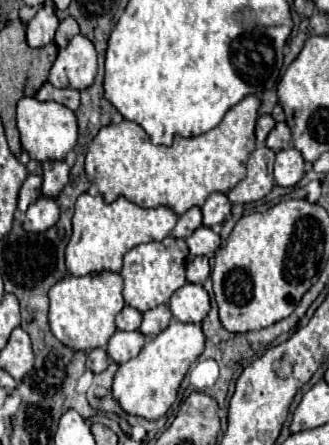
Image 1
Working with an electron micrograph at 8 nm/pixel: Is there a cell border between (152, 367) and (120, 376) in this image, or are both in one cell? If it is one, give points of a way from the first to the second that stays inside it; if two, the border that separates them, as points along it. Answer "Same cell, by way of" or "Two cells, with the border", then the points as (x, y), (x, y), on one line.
Same cell, by way of (132, 371)

